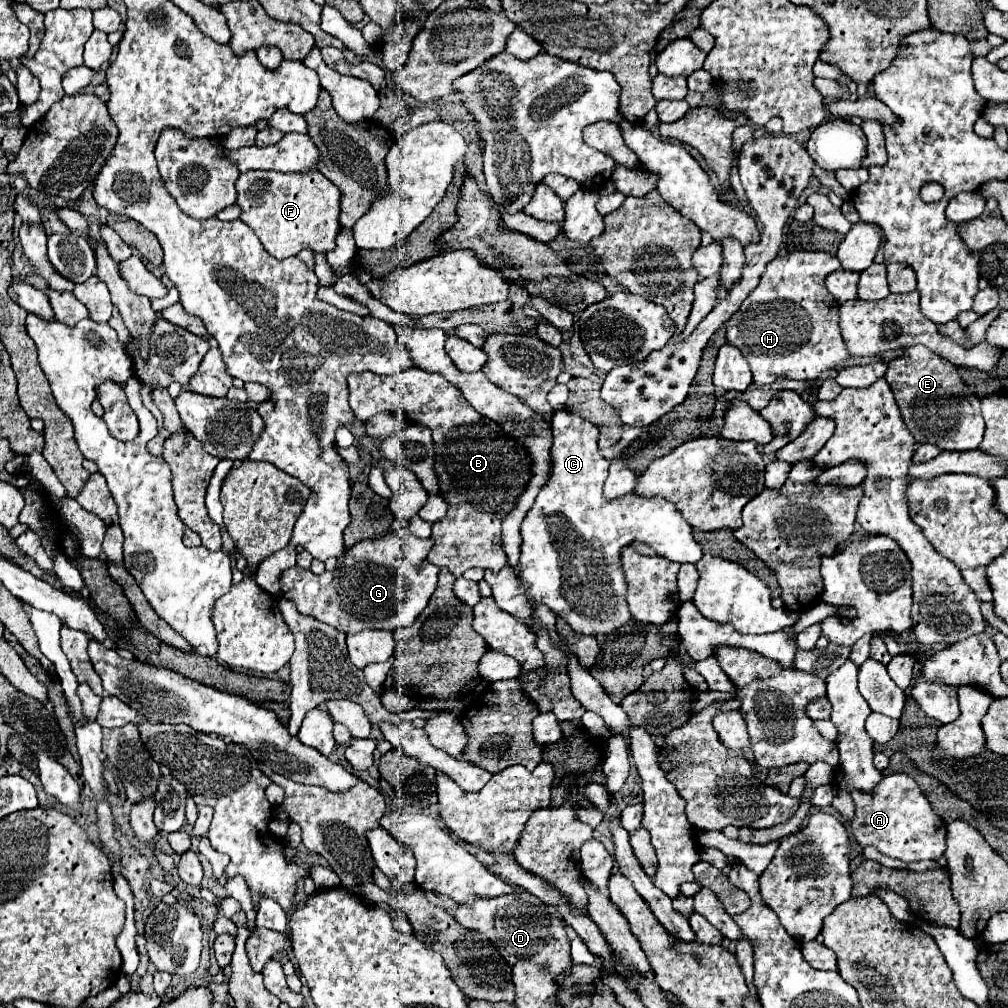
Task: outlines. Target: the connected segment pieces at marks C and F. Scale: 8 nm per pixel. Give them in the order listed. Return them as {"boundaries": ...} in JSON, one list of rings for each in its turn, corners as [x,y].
{"boundaries":[[[[566,409],[562,411],[556,411],[552,415],[552,435],[554,435],[554,445],[552,445],[552,475],[550,475],[550,483],[538,493],[536,497],[536,503],[532,505],[532,509],[526,513],[524,521],[522,521],[522,527],[520,527],[520,535],[522,535],[522,557],[520,557],[520,577],[524,577],[524,585],[520,585],[520,581],[516,581],[516,577],[512,575],[512,581],[516,583],[516,589],[512,599],[516,599],[516,609],[504,609],[506,613],[510,613],[512,617],[518,617],[518,619],[528,619],[528,597],[532,597],[532,601],[544,601],[544,605],[548,605],[556,615],[564,617],[572,629],[576,633],[584,633],[584,635],[598,635],[598,633],[614,633],[616,629],[624,627],[630,619],[630,611],[628,611],[628,603],[626,603],[626,581],[624,581],[624,571],[622,571],[622,565],[620,565],[620,551],[624,545],[632,543],[632,541],[642,541],[646,545],[650,545],[658,555],[666,557],[666,559],[672,559],[674,562],[682,563],[698,563],[702,559],[702,549],[700,545],[694,541],[692,537],[692,527],[686,523],[686,519],[680,515],[680,511],[670,503],[666,501],[664,497],[642,497],[642,495],[626,495],[626,497],[620,497],[616,501],[606,501],[604,495],[602,495],[602,487],[604,487],[604,481],[608,477],[608,461],[600,455],[598,451],[598,427]]],[[[248,171],[238,177],[236,193],[236,203],[242,209],[240,221],[252,227],[272,257],[286,259],[298,255],[302,249],[328,253],[336,247],[336,235],[340,231],[340,191],[322,173]]]]}

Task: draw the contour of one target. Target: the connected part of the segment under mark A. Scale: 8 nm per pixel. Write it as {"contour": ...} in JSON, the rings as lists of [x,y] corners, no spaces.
{"contour":[[[904,773],[886,775],[876,793],[852,793],[856,803],[856,817],[850,823],[854,839],[866,847],[874,845],[880,853],[896,857],[900,861],[926,861],[944,855],[946,825],[930,807],[930,801],[922,795],[916,781]]]}

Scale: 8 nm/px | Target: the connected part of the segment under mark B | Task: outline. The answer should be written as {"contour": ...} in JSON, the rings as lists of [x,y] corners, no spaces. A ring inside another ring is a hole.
{"contour":[[[418,367],[398,375],[352,373],[348,387],[350,409],[360,421],[368,421],[382,411],[392,411],[400,421],[430,427],[434,435],[434,467],[440,495],[448,503],[448,515],[432,525],[434,549],[430,561],[436,567],[450,569],[454,577],[462,577],[472,567],[490,569],[492,573],[506,567],[508,559],[500,545],[500,525],[504,513],[516,505],[516,497],[524,491],[530,477],[530,457],[524,447],[506,437],[494,421],[476,413],[460,389],[440,373],[428,373]]]}

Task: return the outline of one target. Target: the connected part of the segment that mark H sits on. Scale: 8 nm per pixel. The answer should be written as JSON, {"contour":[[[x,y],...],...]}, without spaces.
{"contour":[[[792,251],[788,255],[778,255],[766,265],[760,285],[746,297],[742,307],[736,311],[736,317],[732,317],[726,325],[726,339],[744,353],[756,385],[770,385],[778,377],[818,379],[832,371],[832,365],[848,357],[848,349],[838,327],[838,303],[824,285],[824,279],[838,267],[840,261],[836,255],[820,251]]]}

